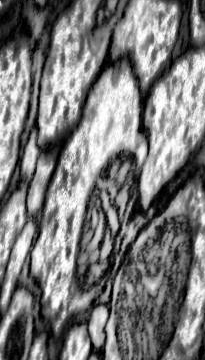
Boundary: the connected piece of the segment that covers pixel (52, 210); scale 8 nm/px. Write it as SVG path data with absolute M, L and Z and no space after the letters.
M128 57L108 63L96 79L96 85L92 85L92 93L88 93L80 123L61 146L56 171L46 191L42 219L38 224L38 237L30 253L30 273L42 289L42 317L50 321L54 337L62 335L68 317L86 313L104 289L104 279L76 279L76 257L86 205L96 189L96 181L104 175L112 161L116 161L122 153L134 157L134 161L142 161L142 157L147 156L148 141L142 119L143 95L138 89L132 63L128 61Z

